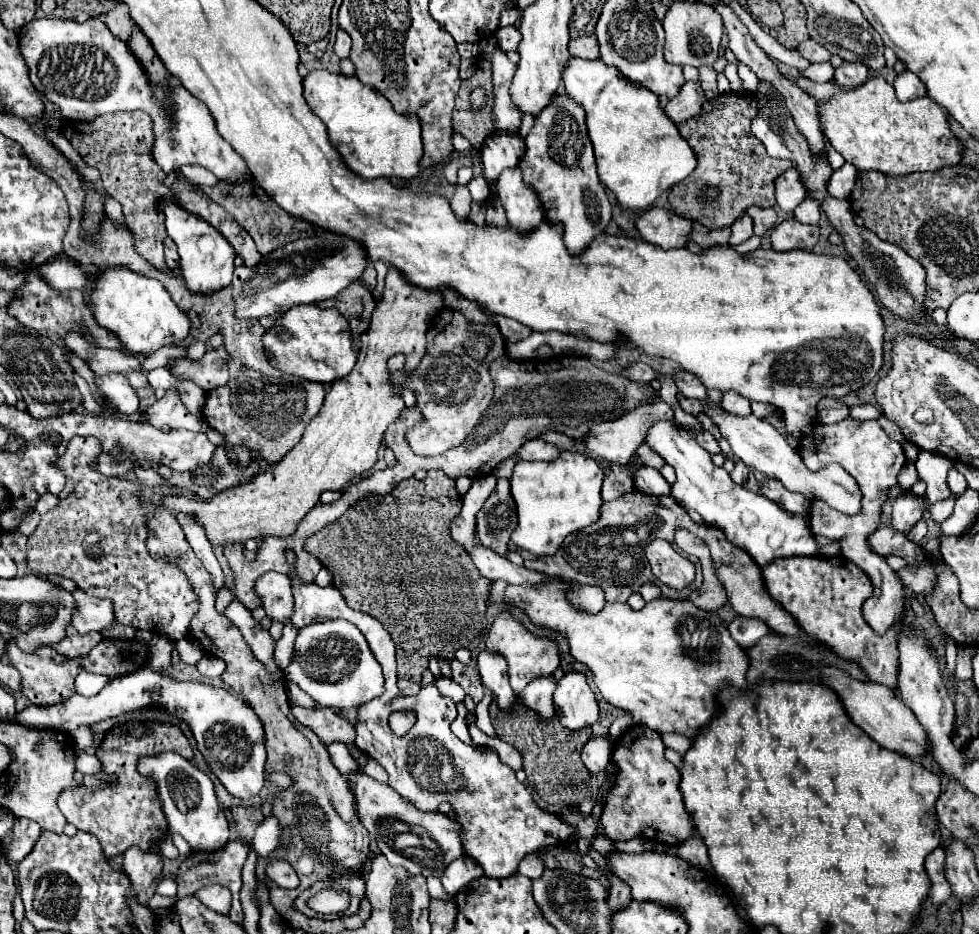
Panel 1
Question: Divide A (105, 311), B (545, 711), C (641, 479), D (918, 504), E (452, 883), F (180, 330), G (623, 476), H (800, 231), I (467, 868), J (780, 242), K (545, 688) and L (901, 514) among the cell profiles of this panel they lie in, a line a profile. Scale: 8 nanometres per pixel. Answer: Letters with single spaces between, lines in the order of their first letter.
A F
B K
C
D L
E I
G
H J

